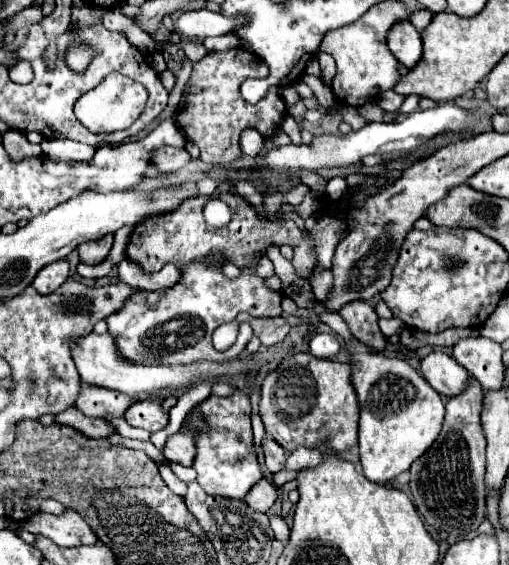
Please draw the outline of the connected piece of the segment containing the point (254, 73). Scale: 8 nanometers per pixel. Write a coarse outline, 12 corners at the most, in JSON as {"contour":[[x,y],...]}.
{"contour":[[244,47],[194,63],[176,123],[222,167],[240,133],[274,135],[286,103],[272,87],[246,103],[240,85],[268,75]]}

